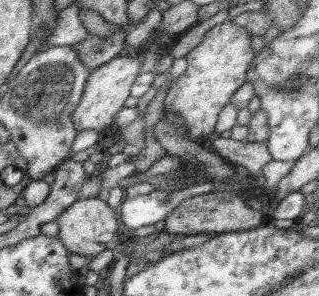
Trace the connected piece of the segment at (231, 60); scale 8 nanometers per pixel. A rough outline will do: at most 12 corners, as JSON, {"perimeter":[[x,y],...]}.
{"perimeter":[[231,20],[186,55],[163,109],[187,137],[214,131],[218,113],[256,59]]}

